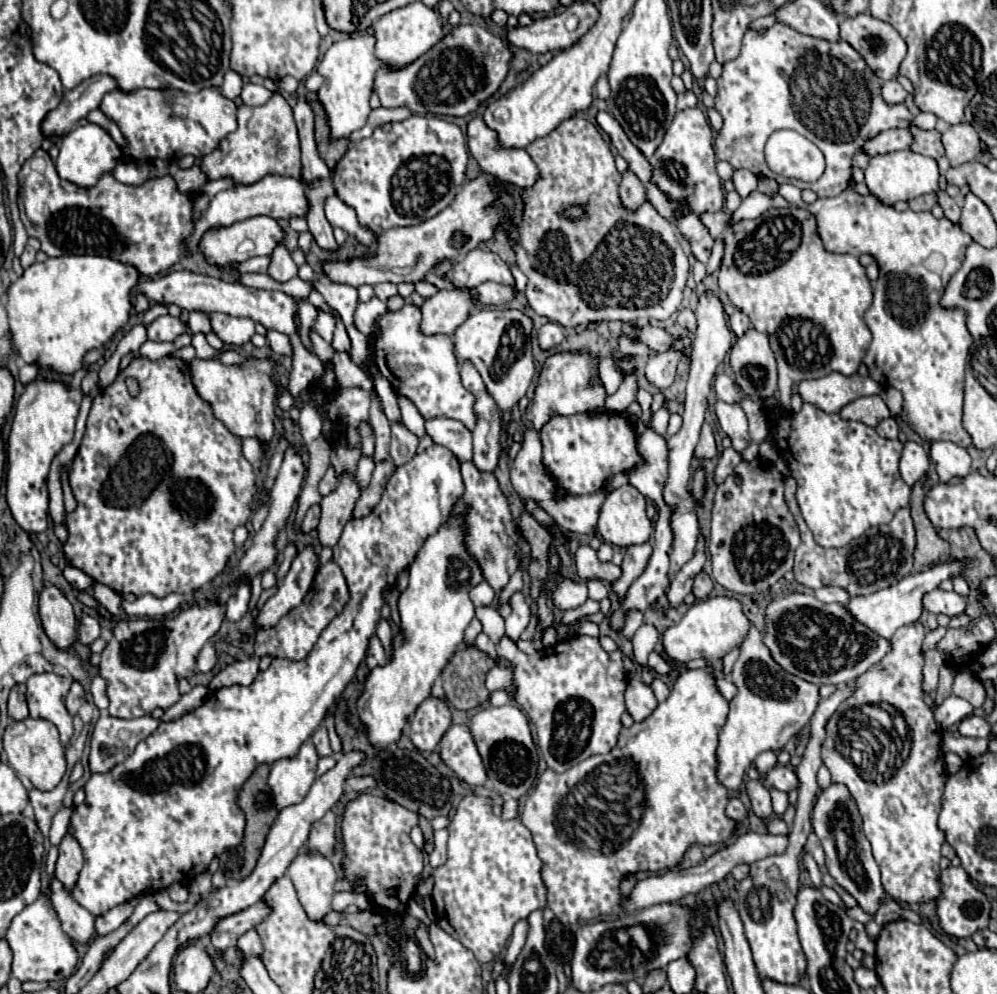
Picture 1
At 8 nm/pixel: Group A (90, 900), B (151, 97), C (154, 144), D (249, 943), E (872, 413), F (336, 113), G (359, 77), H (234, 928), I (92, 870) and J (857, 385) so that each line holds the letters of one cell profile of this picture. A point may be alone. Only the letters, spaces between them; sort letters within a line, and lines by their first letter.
A I
B C
D
E
F G
H
J

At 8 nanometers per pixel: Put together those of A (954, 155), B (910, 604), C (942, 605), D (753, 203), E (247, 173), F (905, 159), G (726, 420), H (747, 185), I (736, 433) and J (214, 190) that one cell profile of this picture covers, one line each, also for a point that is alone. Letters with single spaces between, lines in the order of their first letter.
A
B
C
D
E
F
G I
H
J

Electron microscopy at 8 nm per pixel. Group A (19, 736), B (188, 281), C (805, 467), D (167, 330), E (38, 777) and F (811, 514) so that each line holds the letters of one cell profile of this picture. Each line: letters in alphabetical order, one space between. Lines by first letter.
A E
B
C F
D

